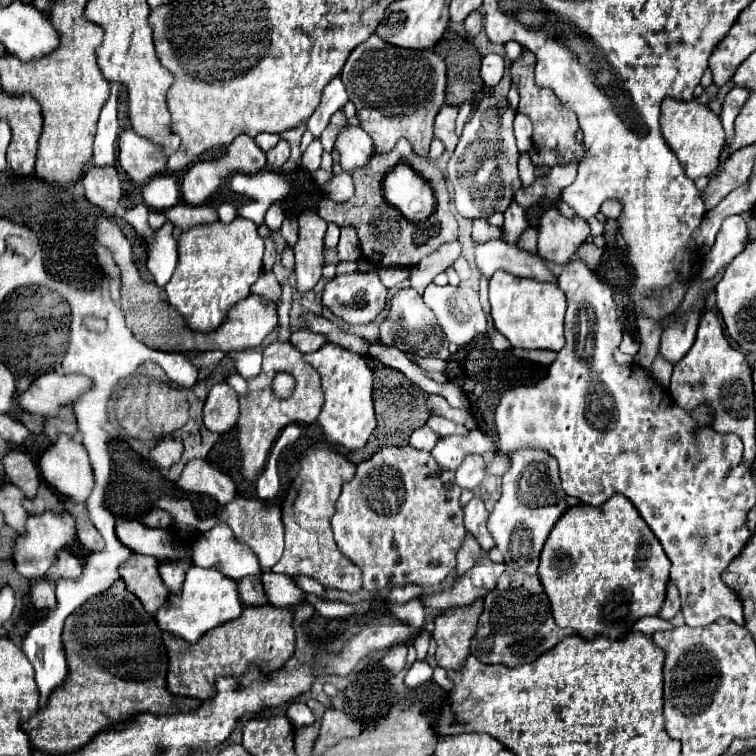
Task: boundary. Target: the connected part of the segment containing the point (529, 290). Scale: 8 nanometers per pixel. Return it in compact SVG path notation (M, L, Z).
M495 272L489 280L489 302L495 328L511 342L513 348L533 350L561 350L563 348L563 316L565 294L551 282L537 282L533 278L517 278L507 272Z

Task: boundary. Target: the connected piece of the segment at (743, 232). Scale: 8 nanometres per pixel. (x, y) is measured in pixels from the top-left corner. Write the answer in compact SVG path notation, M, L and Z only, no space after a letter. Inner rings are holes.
M727 216L717 232L713 248L703 256L703 266L699 278L713 278L723 266L729 266L731 260L743 252L747 246L747 224L741 216Z

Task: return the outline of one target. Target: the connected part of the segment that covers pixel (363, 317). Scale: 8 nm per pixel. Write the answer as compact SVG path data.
M351 272L339 274L325 284L323 290L323 306L327 306L335 316L339 316L347 324L369 324L373 322L379 312L385 308L387 302L387 288L381 284L375 272Z

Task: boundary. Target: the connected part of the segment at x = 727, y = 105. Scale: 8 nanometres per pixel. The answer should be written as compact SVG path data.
M735 86L735 88L731 88L729 92L727 92L727 96L725 96L725 100L723 100L723 110L721 110L721 124L723 124L723 128L725 128L725 146L723 146L723 152L721 152L721 156L719 156L719 166L715 168L715 172L711 174L711 176L717 176L721 170L723 170L723 164L725 164L725 160L729 158L729 150L731 150L731 142L733 142L733 122L735 122L735 118L737 118L737 114L739 114L739 110L741 110L741 106L745 104L745 100L747 100L747 96L749 96L749 88L747 86Z

